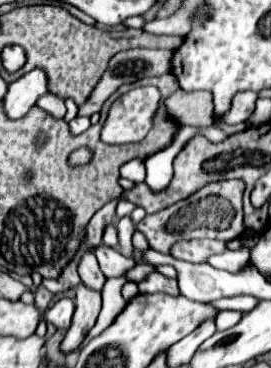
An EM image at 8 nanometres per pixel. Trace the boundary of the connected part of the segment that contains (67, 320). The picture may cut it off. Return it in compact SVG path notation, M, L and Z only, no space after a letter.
M61 298L57 300L43 316L45 322L51 322L55 328L69 328L71 326L71 316L75 312L75 302L73 298Z

